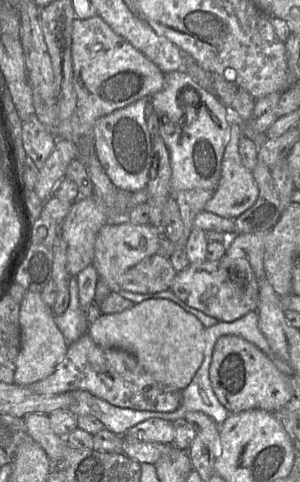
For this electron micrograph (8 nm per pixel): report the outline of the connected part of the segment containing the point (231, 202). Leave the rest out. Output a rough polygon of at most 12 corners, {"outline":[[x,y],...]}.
{"outline":[[232,117],[221,176],[207,212],[236,219],[259,194],[239,154],[241,122]]}

